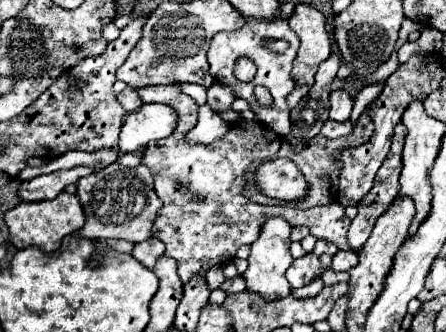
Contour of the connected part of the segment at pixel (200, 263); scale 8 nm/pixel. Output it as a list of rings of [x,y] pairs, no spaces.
[[[181,83],[143,87],[139,89],[139,97],[143,104],[166,104],[171,109],[175,107],[177,113],[175,131],[157,143],[149,143],[141,161],[149,167],[155,179],[155,193],[163,201],[151,229],[153,237],[161,239],[167,247],[165,255],[177,261],[177,271],[183,283],[189,283],[195,275],[207,273],[211,267],[231,263],[241,245],[251,245],[257,241],[261,223],[269,219],[269,215],[285,215],[289,223],[307,225],[317,239],[335,243],[345,251],[349,249],[347,229],[351,221],[341,203],[333,201],[329,205],[317,205],[309,207],[309,211],[301,211],[287,205],[255,205],[249,199],[245,189],[247,169],[255,159],[273,157],[273,153],[281,147],[281,137],[269,131],[269,127],[239,119],[231,125],[231,131],[223,139],[211,145],[189,145],[185,143],[185,135],[197,123],[197,103],[181,91]]]

